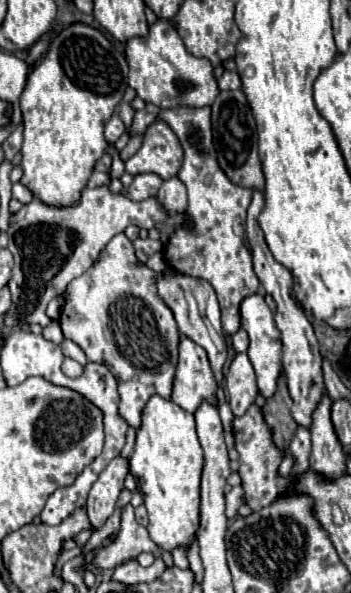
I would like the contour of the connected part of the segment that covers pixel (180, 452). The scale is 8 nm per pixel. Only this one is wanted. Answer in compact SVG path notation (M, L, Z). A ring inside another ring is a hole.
M158 394L150 396L142 410L142 424L136 432L136 448L130 458L130 474L136 476L138 482L138 492L144 496L144 506L148 510L148 532L150 538L162 548L162 550L172 550L176 546L188 546L188 542L194 538L198 530L198 504L200 504L200 472L202 472L202 448L196 438L196 428L194 428L194 416L174 404L172 400L166 400Z

